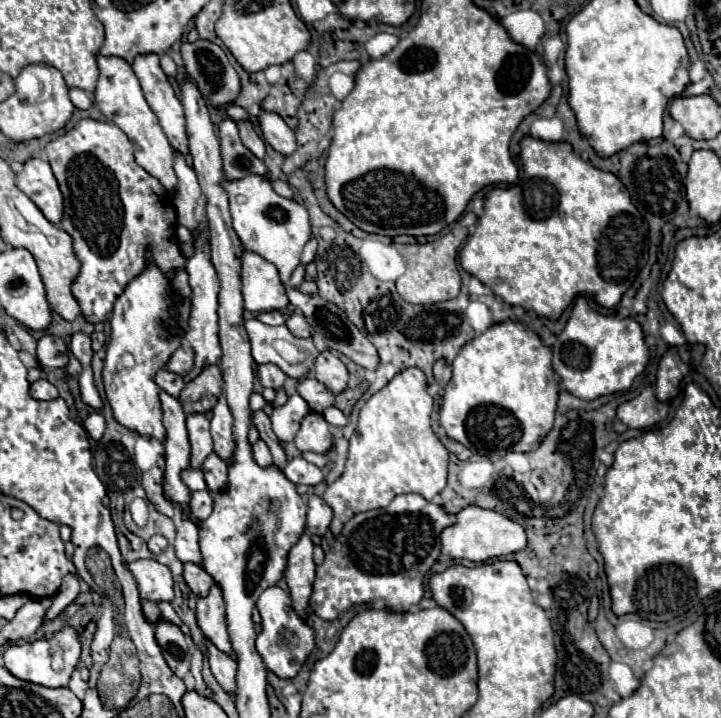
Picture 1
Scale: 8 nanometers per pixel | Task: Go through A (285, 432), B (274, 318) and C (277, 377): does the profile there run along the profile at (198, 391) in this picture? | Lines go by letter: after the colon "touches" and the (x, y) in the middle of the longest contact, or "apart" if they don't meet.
A: apart
B: apart
C: apart

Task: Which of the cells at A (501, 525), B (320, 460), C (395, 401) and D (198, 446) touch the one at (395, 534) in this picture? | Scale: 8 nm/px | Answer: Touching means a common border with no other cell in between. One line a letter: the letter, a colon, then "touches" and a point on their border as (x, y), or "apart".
A: touches (441, 531)
B: apart
C: touches (380, 507)
D: apart

